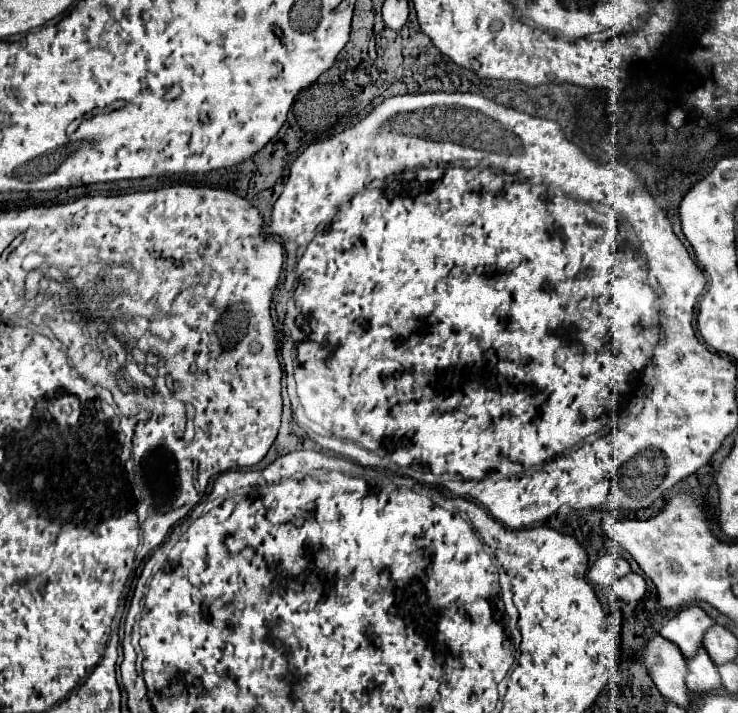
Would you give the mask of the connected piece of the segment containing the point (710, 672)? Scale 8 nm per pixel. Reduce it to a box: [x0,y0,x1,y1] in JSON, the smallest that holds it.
[686,649,722,693]

